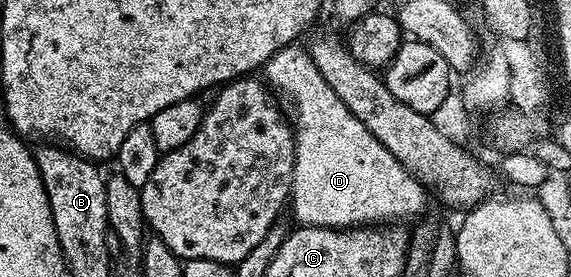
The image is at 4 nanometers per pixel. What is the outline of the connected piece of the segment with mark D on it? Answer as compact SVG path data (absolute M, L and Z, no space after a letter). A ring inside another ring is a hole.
M295 43L278 50L264 63L262 76L268 87L275 90L286 105L296 137L290 212L292 208L297 225L305 228L384 226L389 222L408 222L404 220L423 210L425 185L411 176L402 162L398 162L398 158L394 158L394 154L390 154L390 150L386 150L386 146L382 146L382 142L378 142L378 138L374 138L374 134L370 134L370 130L366 130L366 126L358 122L354 114L350 114L342 98L330 90L326 78L322 78L318 66L314 66L307 47Z

